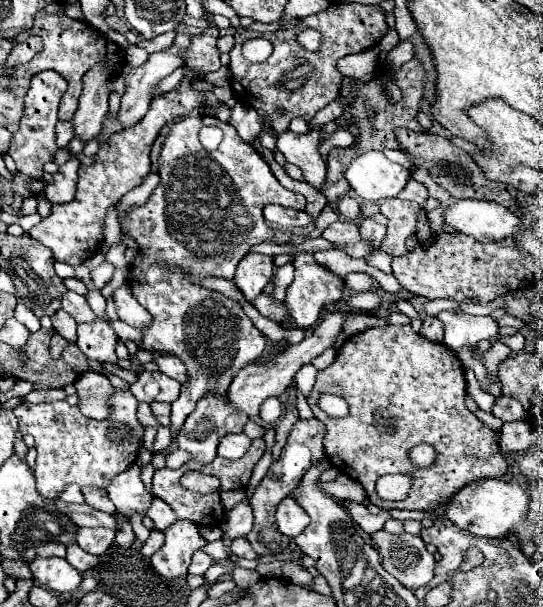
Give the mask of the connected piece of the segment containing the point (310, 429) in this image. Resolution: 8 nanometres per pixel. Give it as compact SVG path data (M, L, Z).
M310 419L310 421L296 421L290 435L288 435L288 441L282 449L282 455L276 463L270 465L266 477L260 481L260 485L254 489L254 495L250 499L250 505L254 507L254 529L246 535L246 539L252 543L254 551L258 555L272 555L272 551L268 547L264 547L260 541L258 541L258 533L266 527L270 529L276 529L276 523L274 523L274 511L276 511L276 505L288 497L292 493L292 489L298 485L298 481L302 479L302 475L314 465L314 461L320 461L324 457L324 447L322 447L322 437L326 433L326 427L322 421L318 419Z

